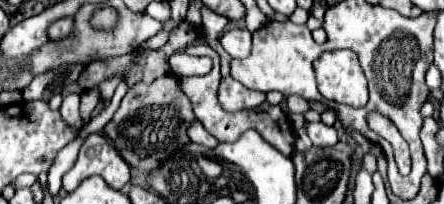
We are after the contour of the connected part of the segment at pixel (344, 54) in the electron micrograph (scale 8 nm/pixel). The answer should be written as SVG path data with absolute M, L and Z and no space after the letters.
M351 50L321 54L315 60L315 76L319 92L331 102L361 108L369 100L367 79Z

